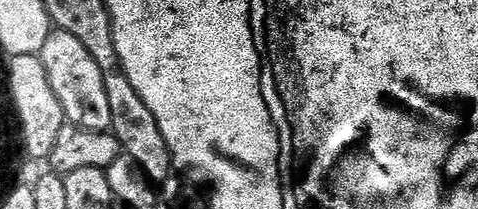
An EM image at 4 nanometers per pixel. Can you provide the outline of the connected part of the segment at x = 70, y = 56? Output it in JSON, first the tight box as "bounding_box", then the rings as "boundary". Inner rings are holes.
{"bounding_box":[41,29,112,130],"boundary":[[[51,29],[48,40],[44,40],[41,55],[44,72],[48,76],[48,84],[52,84],[52,92],[56,92],[56,100],[60,100],[62,117],[69,125],[79,126],[85,130],[110,130],[112,124],[112,108],[108,108],[108,92],[104,92],[104,76],[100,76],[100,68],[96,60],[92,60],[88,48],[76,40],[68,32]]]}

